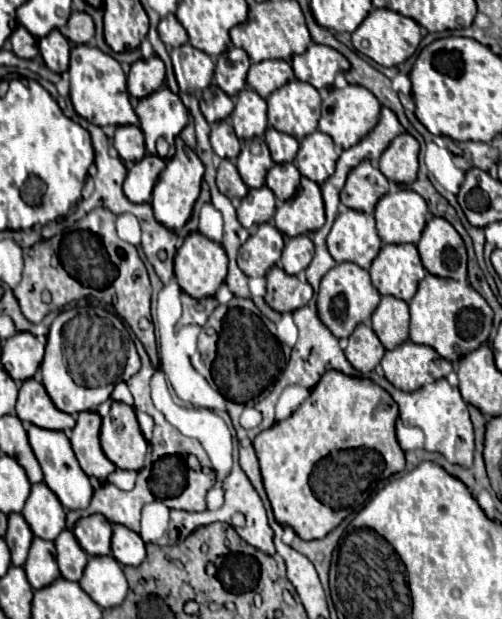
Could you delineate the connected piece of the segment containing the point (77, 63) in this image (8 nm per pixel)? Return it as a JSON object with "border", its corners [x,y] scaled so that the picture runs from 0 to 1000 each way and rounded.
{"border":[[[155,71],[139,81],[139,162],[147,178],[187,197],[191,204],[243,204],[243,200],[275,200],[275,187],[259,168],[259,152],[251,142],[251,120],[235,97],[219,87],[207,87],[191,74]]]}

